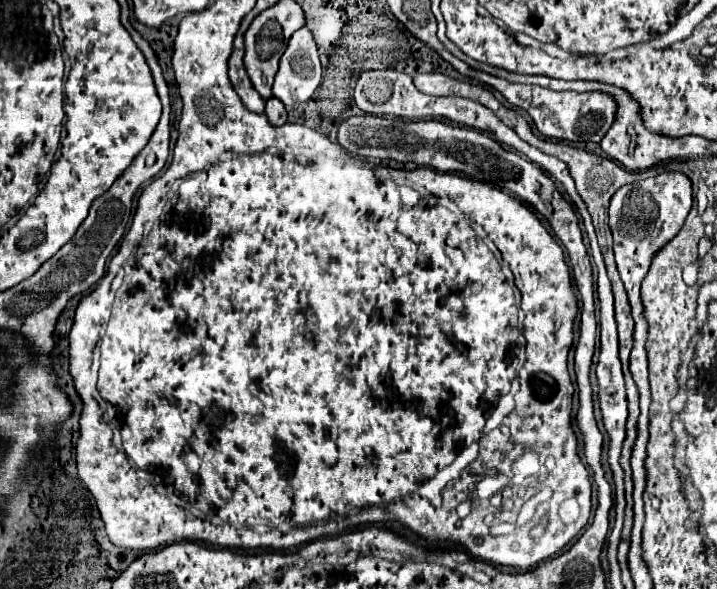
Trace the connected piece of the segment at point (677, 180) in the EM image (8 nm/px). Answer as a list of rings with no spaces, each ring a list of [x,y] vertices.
[[[662,172],[654,178],[626,184],[610,200],[608,214],[610,214],[610,230],[614,236],[614,256],[636,322],[634,340],[648,338],[648,322],[644,318],[640,284],[648,274],[648,268],[656,252],[662,250],[680,232],[690,208],[692,208],[692,182],[682,172]]]

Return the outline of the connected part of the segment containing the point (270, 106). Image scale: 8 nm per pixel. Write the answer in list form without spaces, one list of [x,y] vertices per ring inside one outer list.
[[[270,98],[266,102],[266,116],[268,116],[268,122],[272,126],[286,124],[286,108],[284,108],[284,104],[280,104],[276,98]]]

